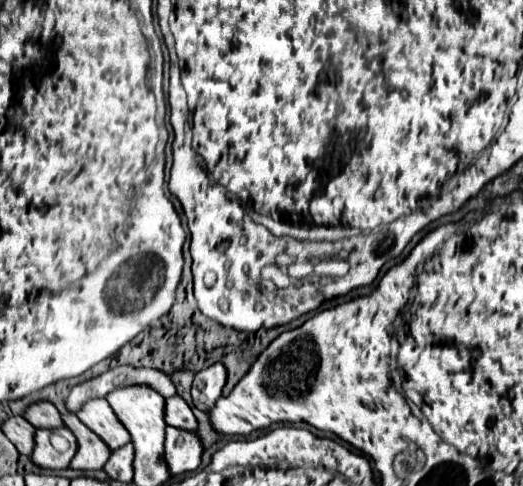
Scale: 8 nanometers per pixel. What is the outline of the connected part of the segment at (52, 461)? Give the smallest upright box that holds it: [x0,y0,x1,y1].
[31,430,75,470]

